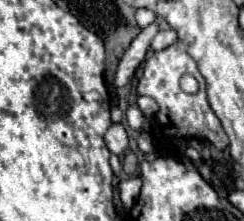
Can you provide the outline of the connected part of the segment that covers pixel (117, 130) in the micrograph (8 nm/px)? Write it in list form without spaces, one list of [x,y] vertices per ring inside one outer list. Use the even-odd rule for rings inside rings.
[[[113,124],[105,134],[105,144],[113,154],[123,156],[127,152],[127,132],[125,132],[125,128],[121,124]]]

